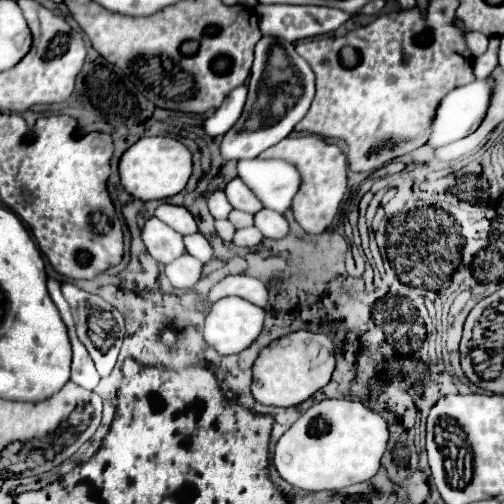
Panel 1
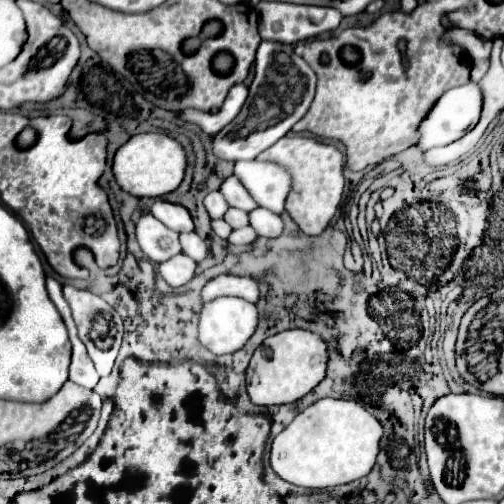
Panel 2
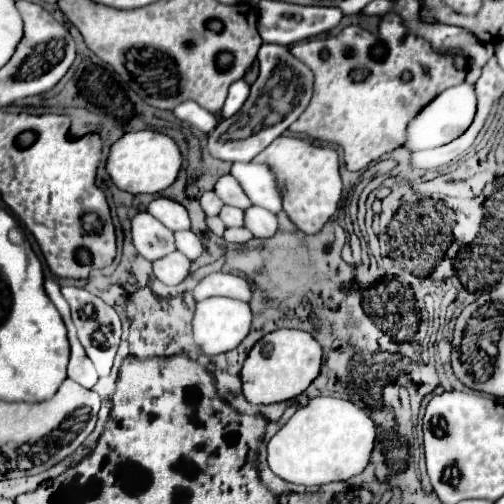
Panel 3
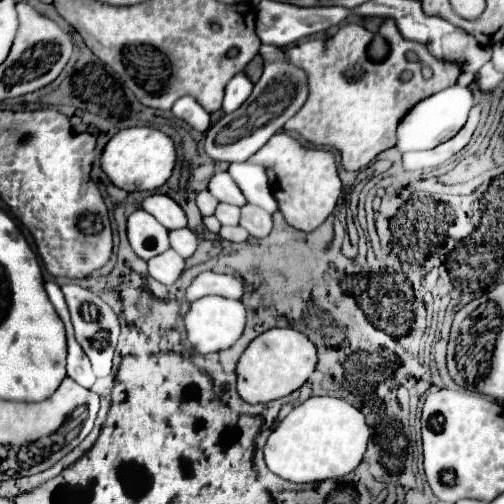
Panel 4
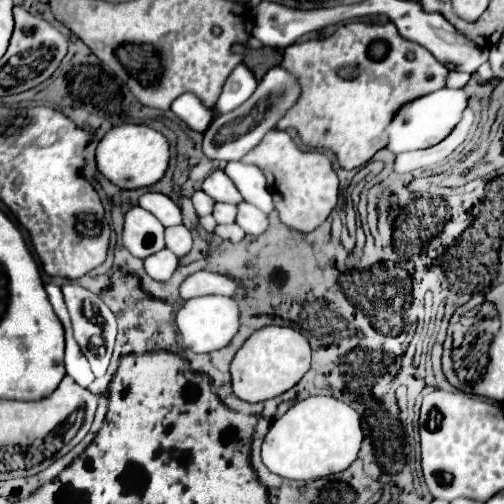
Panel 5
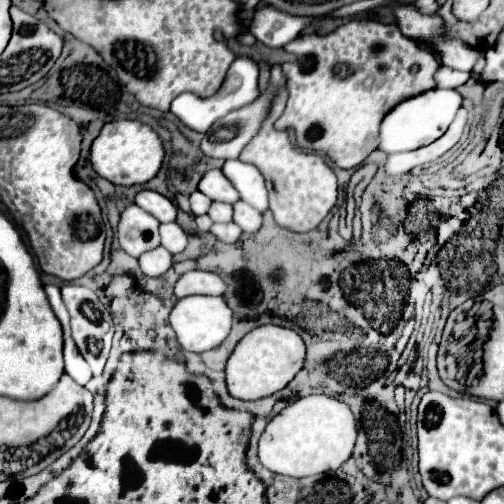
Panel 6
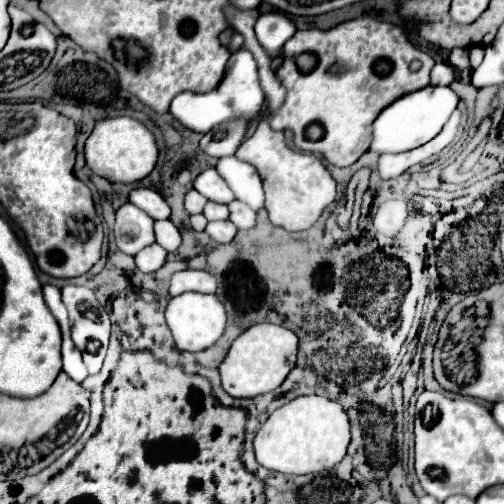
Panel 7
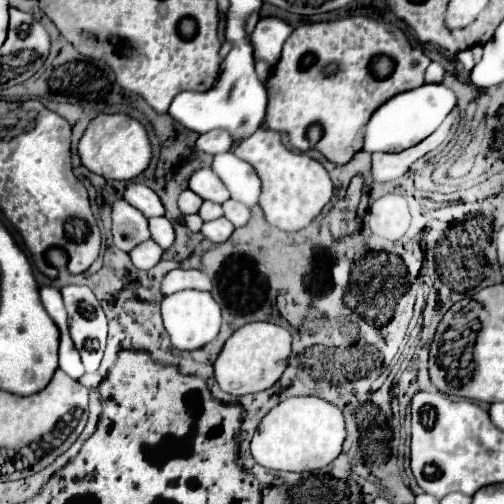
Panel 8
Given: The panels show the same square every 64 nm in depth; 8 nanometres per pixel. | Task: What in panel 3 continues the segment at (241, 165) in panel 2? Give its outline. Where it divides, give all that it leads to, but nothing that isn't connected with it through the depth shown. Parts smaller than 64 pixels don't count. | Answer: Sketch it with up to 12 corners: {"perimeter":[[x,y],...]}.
{"perimeter":[[234,162],[230,174],[252,204],[274,214],[282,194],[272,168]]}

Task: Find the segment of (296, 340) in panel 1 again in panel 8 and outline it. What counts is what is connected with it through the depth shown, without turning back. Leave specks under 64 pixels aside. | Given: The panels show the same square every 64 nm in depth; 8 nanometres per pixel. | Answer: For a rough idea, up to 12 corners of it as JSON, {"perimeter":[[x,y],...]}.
{"perimeter":[[250,322],[224,344],[214,374],[232,396],[272,388],[292,334]]}

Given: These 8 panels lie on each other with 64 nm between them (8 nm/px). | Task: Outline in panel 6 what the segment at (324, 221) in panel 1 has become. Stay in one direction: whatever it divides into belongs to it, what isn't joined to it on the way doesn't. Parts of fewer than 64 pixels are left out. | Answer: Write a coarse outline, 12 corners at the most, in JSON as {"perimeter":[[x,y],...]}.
{"perimeter":[[286,96],[240,160],[264,174],[270,210],[310,232],[336,204],[322,156],[296,150],[272,128]]}

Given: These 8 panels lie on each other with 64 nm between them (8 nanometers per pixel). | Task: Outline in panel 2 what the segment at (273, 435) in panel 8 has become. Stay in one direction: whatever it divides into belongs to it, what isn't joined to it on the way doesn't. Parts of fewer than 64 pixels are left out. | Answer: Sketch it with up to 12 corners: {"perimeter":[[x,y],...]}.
{"perimeter":[[322,398],[272,442],[274,472],[302,488],[370,474],[382,424]]}

